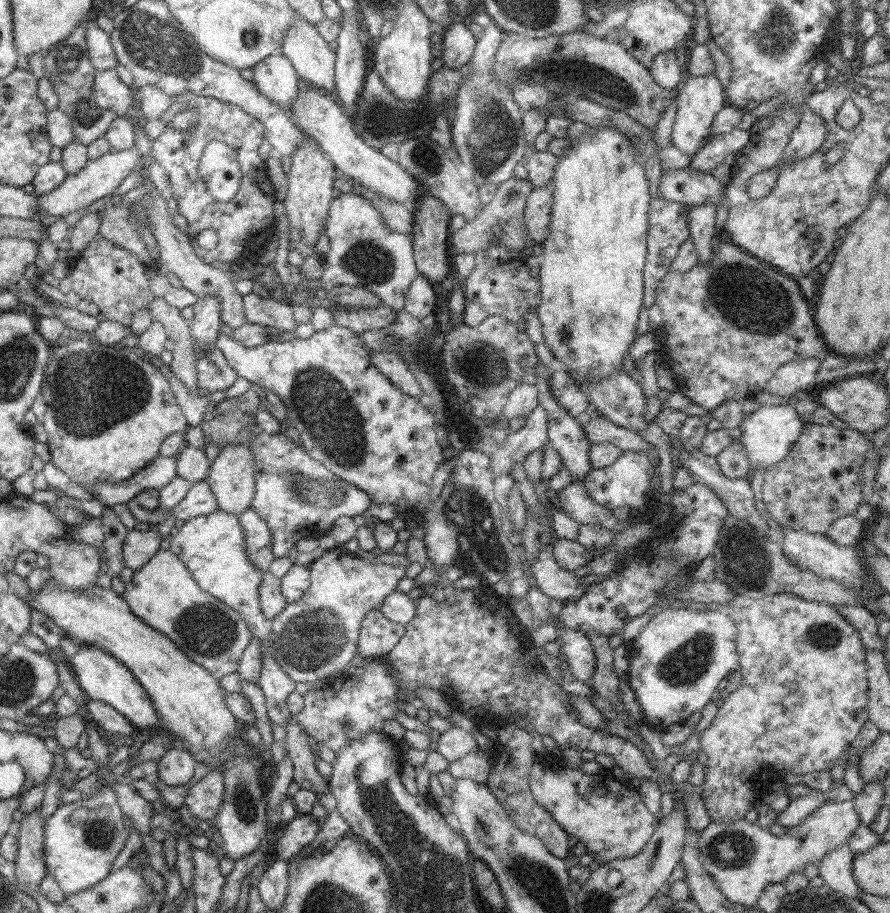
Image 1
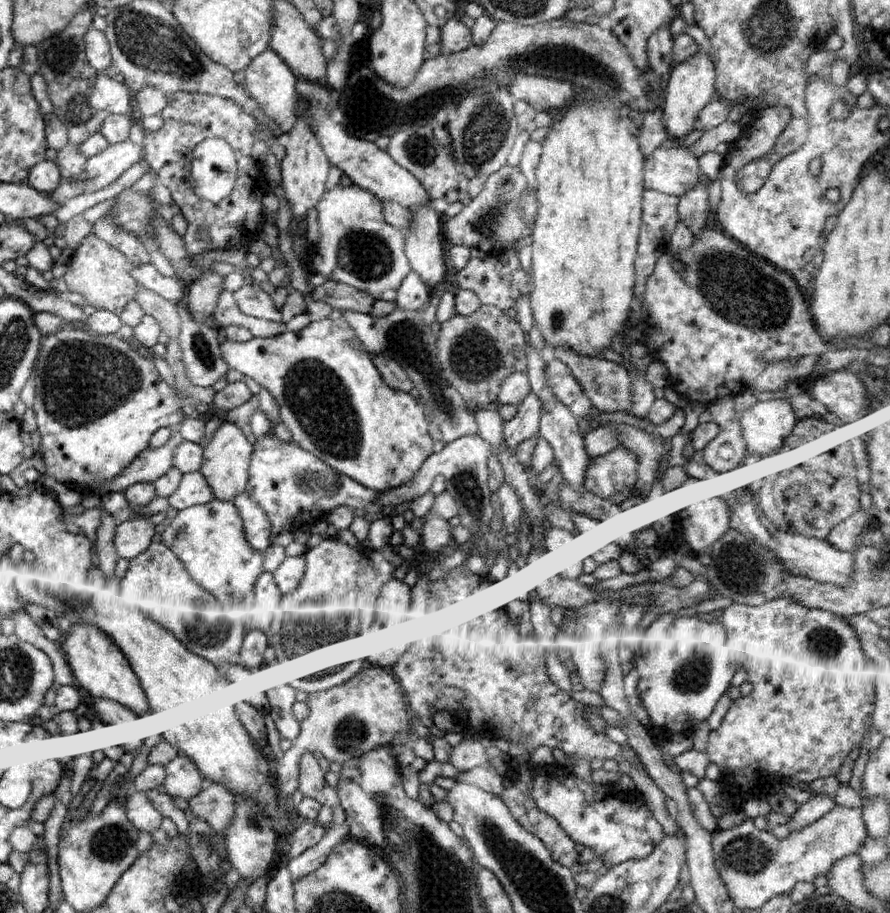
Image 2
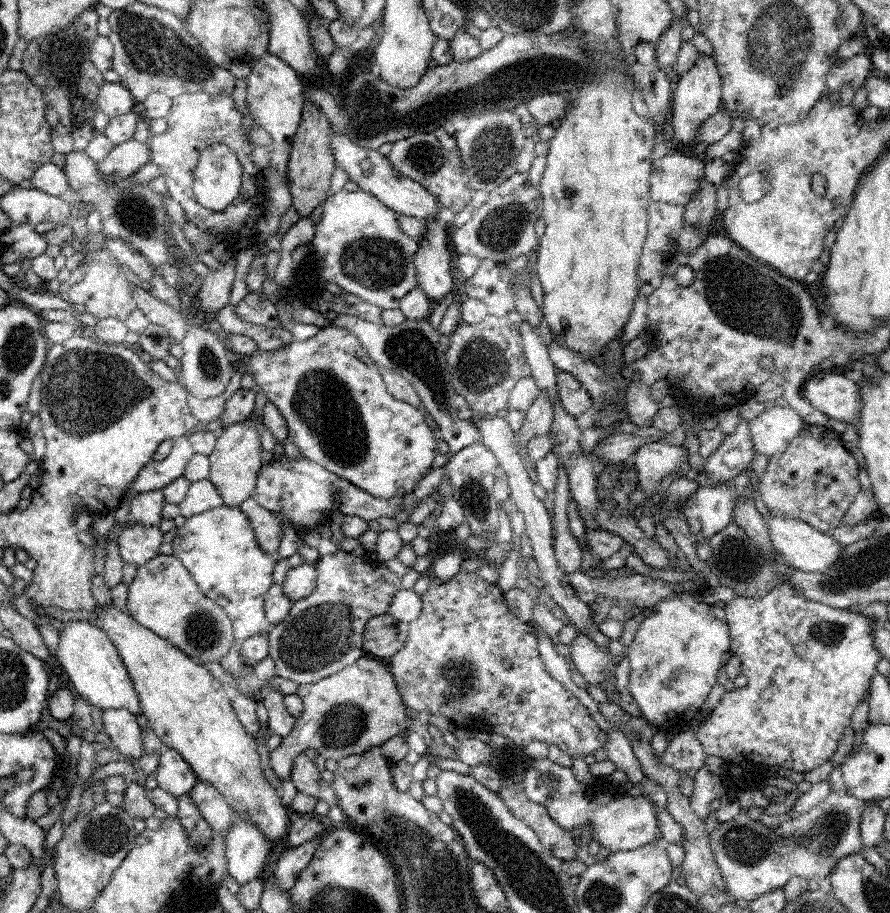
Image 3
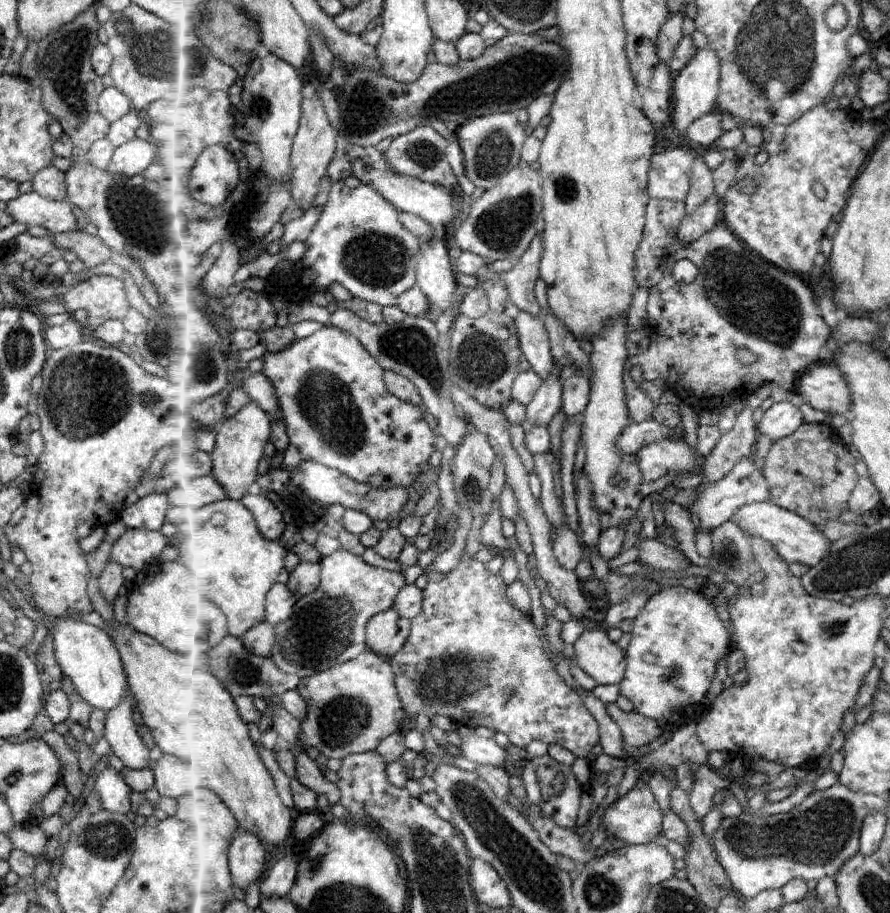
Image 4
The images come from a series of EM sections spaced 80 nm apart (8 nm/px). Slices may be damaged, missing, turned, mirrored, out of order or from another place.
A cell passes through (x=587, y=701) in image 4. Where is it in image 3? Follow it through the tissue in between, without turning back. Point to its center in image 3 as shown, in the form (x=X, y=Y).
(x=619, y=750)

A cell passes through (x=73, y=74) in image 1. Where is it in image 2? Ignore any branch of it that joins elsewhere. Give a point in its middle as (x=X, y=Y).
(x=62, y=59)

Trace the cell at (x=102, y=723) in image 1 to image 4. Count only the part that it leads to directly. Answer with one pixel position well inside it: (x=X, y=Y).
(x=121, y=733)

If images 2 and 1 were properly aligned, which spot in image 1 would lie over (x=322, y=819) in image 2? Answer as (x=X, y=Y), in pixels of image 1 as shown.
(x=316, y=813)

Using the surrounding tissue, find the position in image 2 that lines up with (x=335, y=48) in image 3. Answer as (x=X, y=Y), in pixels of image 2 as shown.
(x=330, y=43)

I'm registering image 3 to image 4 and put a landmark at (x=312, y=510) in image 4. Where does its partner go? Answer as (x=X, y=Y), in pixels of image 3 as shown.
(x=312, y=514)

